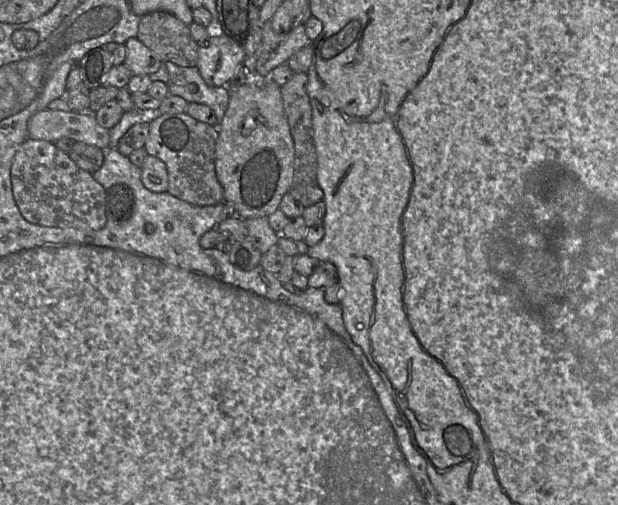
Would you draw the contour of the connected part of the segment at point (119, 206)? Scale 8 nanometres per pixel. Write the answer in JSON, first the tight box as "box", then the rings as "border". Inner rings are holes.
{"box":[106,183,135,225],"border":[[[123,183],[114,184],[106,189],[106,222],[117,225],[126,224],[134,214],[135,195],[132,189]]]}

